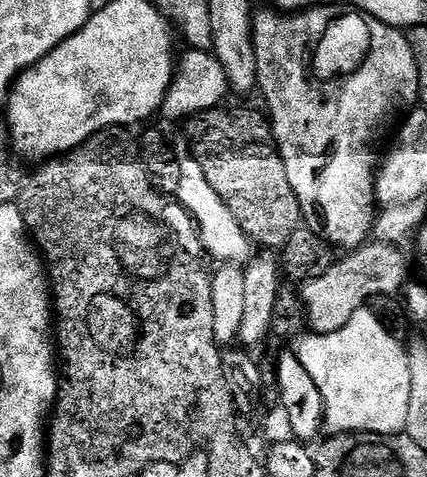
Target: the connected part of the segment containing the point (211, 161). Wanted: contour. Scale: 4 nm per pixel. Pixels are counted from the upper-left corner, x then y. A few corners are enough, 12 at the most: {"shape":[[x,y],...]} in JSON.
{"shape":[[257,109],[188,118],[188,152],[250,242],[302,228]]}

